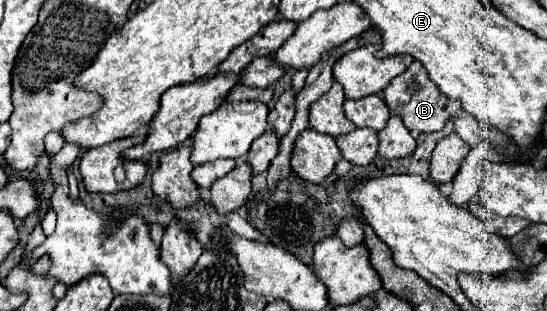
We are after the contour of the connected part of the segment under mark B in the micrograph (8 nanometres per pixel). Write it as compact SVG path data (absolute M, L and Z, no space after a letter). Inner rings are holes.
M417 60L403 74L399 74L395 80L389 82L389 86L383 90L383 98L385 98L385 104L389 106L391 114L399 116L411 132L441 130L445 126L445 122L461 110L459 102L447 98L445 94L441 94L441 90L437 90L437 86L429 80L425 68ZM411 82L419 82L419 90L411 90Z

